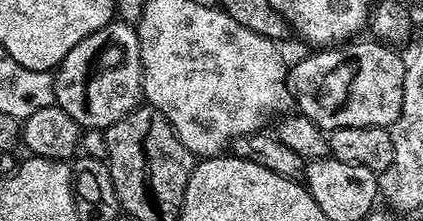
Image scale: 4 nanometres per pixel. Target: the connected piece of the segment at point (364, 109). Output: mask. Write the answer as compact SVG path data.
M361 39L353 40L347 47L324 47L319 51L309 52L306 59L302 59L300 63L288 69L288 91L291 100L294 102L294 105L300 108L297 110L299 110L303 116L309 117L319 129L331 131L338 127L391 127L395 123L395 120L398 119L399 112L402 108L403 79L405 78L407 69L405 58L403 56L400 58L399 55L392 50L395 48L393 48L391 44L381 43L376 39L367 39L368 41L360 40Z

